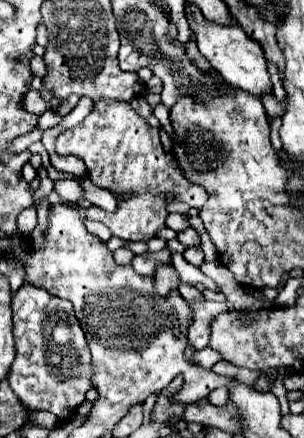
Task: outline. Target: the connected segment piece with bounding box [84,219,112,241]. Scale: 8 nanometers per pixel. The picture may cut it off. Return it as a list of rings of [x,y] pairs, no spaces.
[[[86,219],[84,223],[86,223],[86,229],[88,229],[92,235],[98,235],[98,239],[108,241],[108,239],[112,237],[110,229],[108,229],[104,223],[96,223],[96,221],[90,221],[90,219]]]

